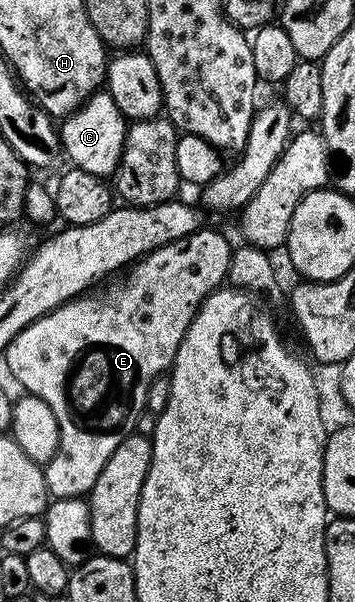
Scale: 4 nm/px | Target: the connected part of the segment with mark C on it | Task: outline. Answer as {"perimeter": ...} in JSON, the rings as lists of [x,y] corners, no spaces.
{"perimeter":[[[102,88],[97,93],[92,94],[90,98],[60,123],[59,133],[61,136],[61,148],[64,157],[69,157],[74,167],[83,172],[91,172],[91,176],[109,180],[116,175],[121,166],[121,157],[125,151],[125,132],[127,129],[127,120],[119,112],[115,100],[109,95],[108,89]]]}

